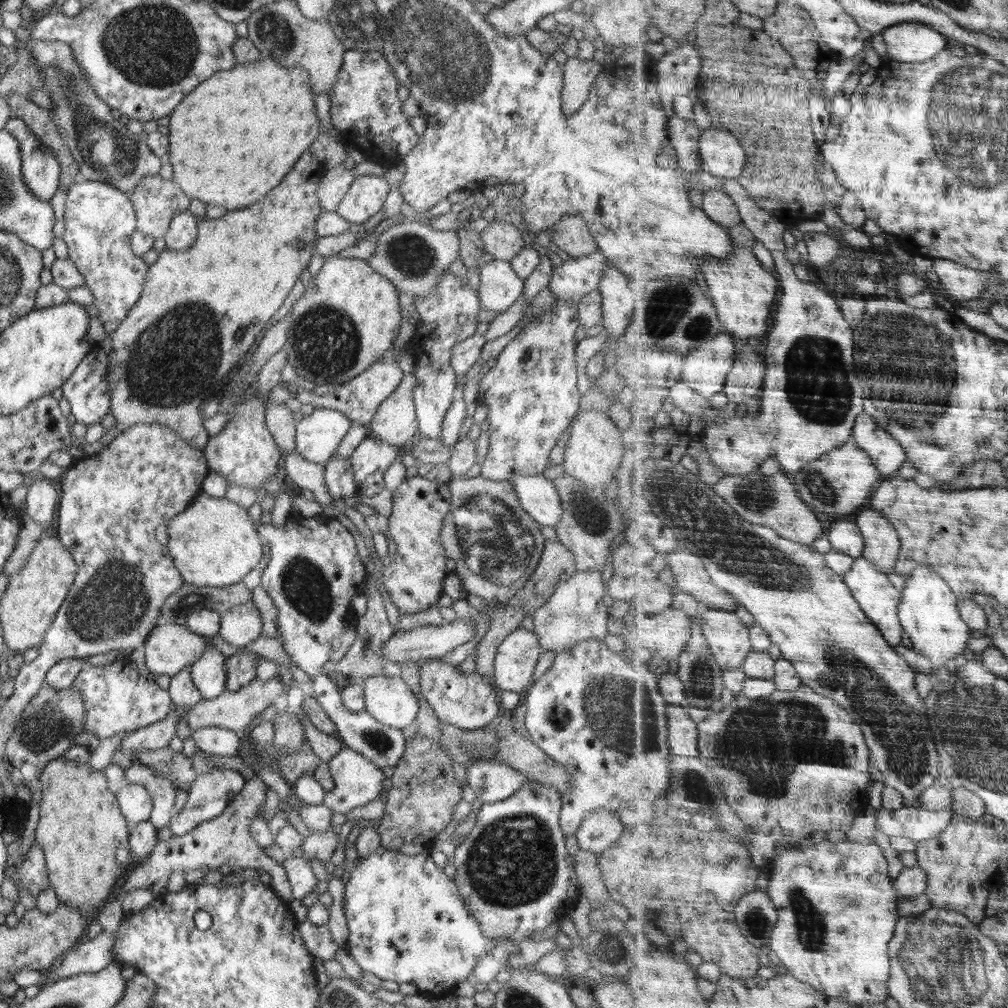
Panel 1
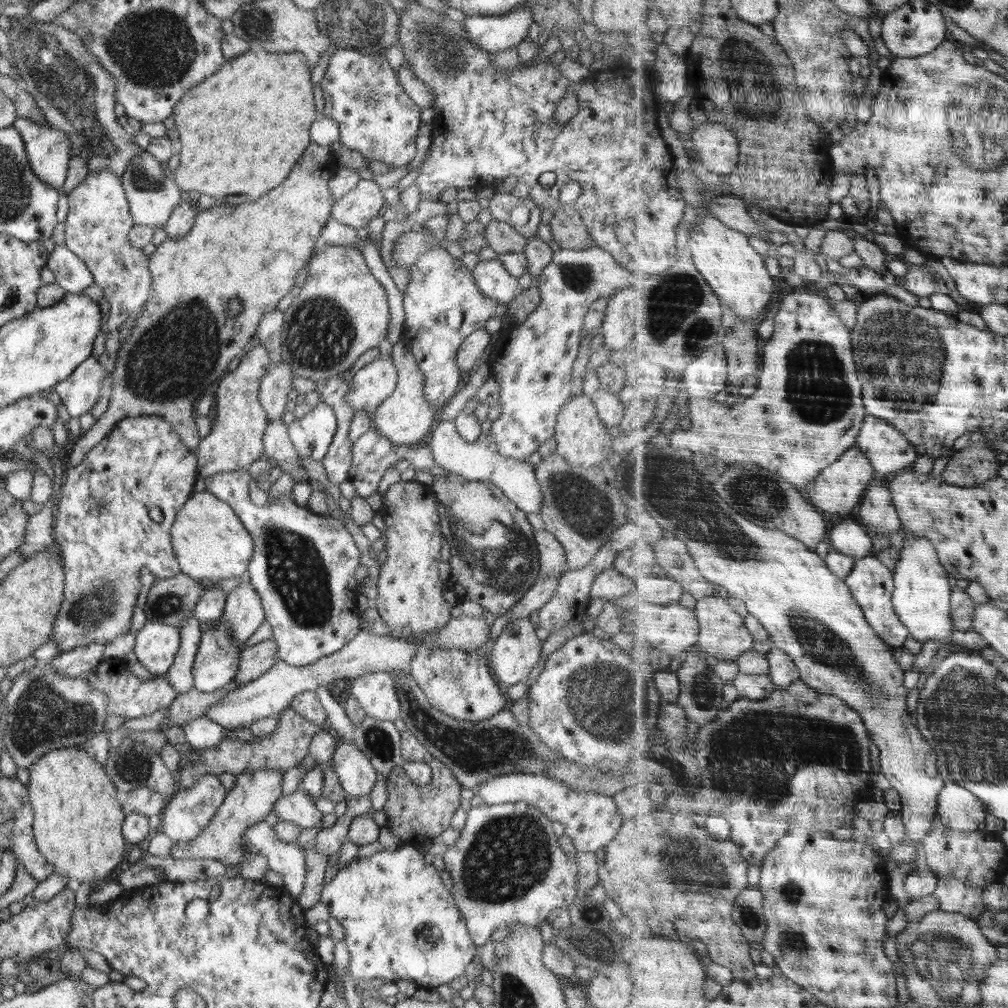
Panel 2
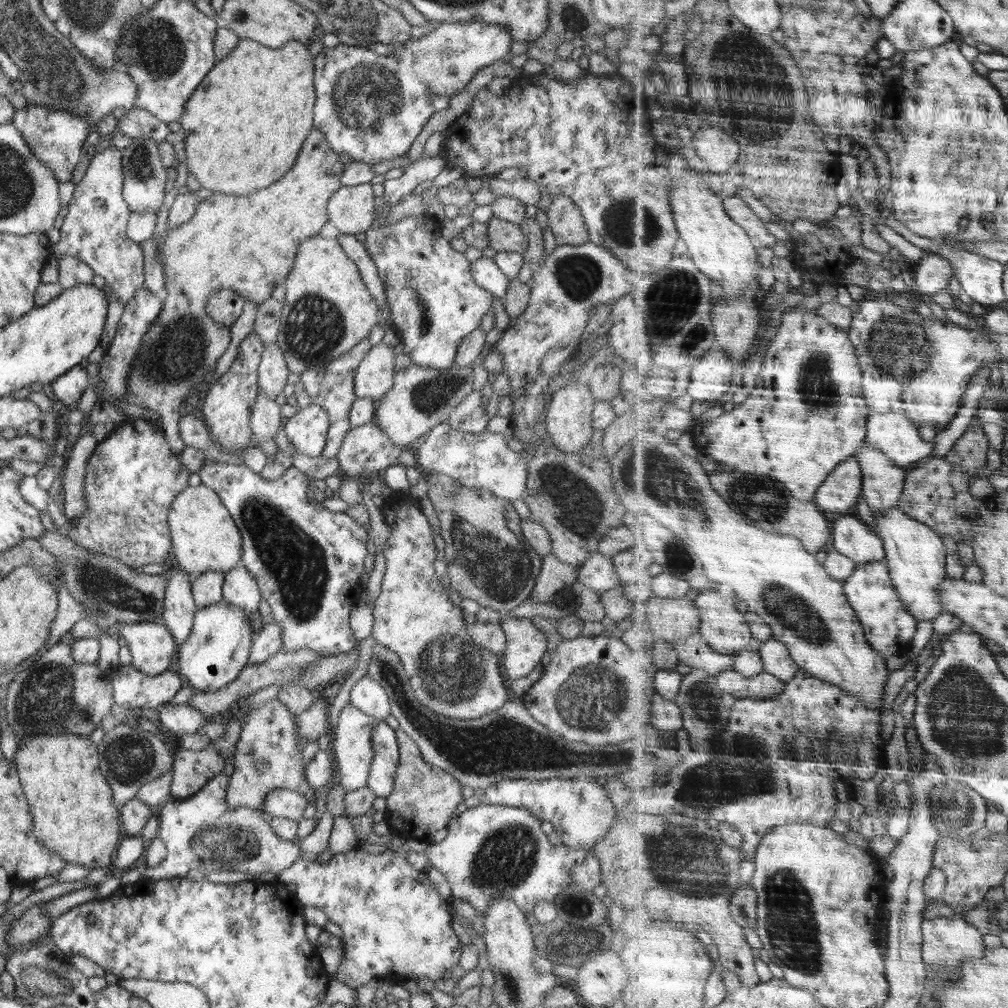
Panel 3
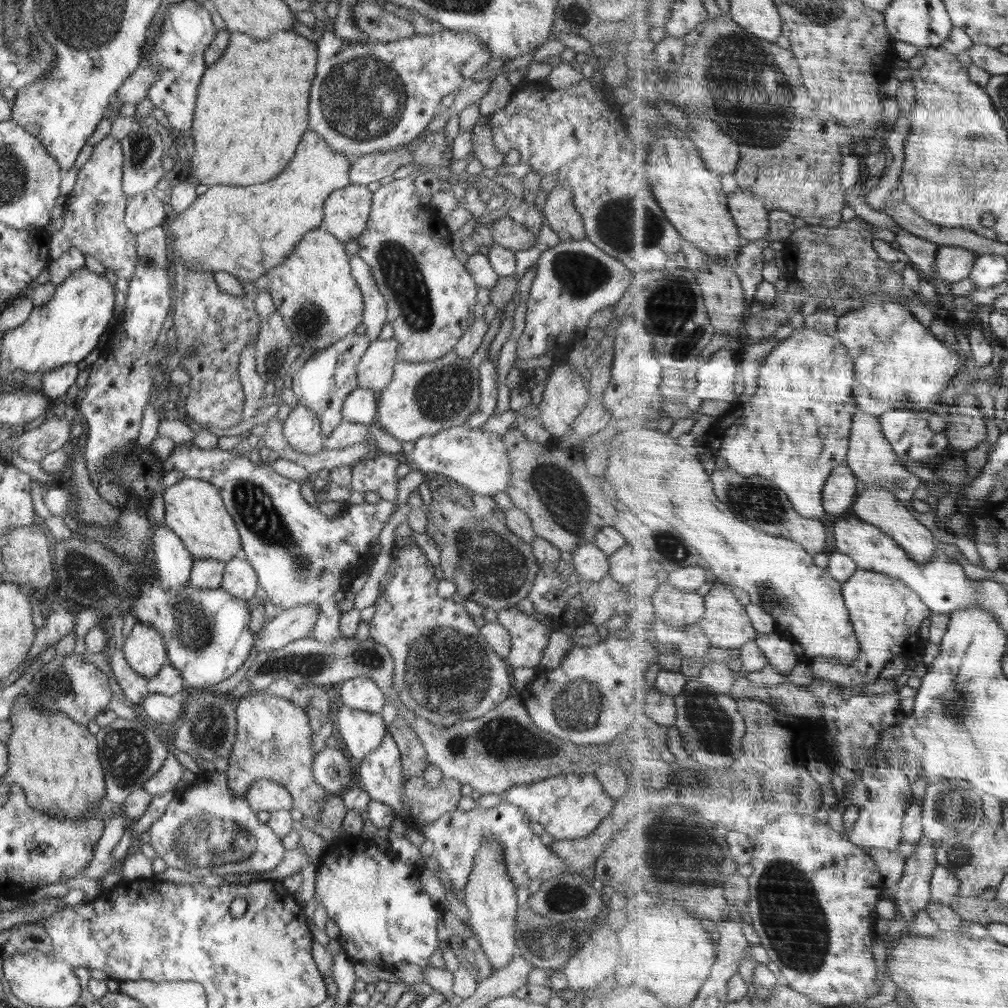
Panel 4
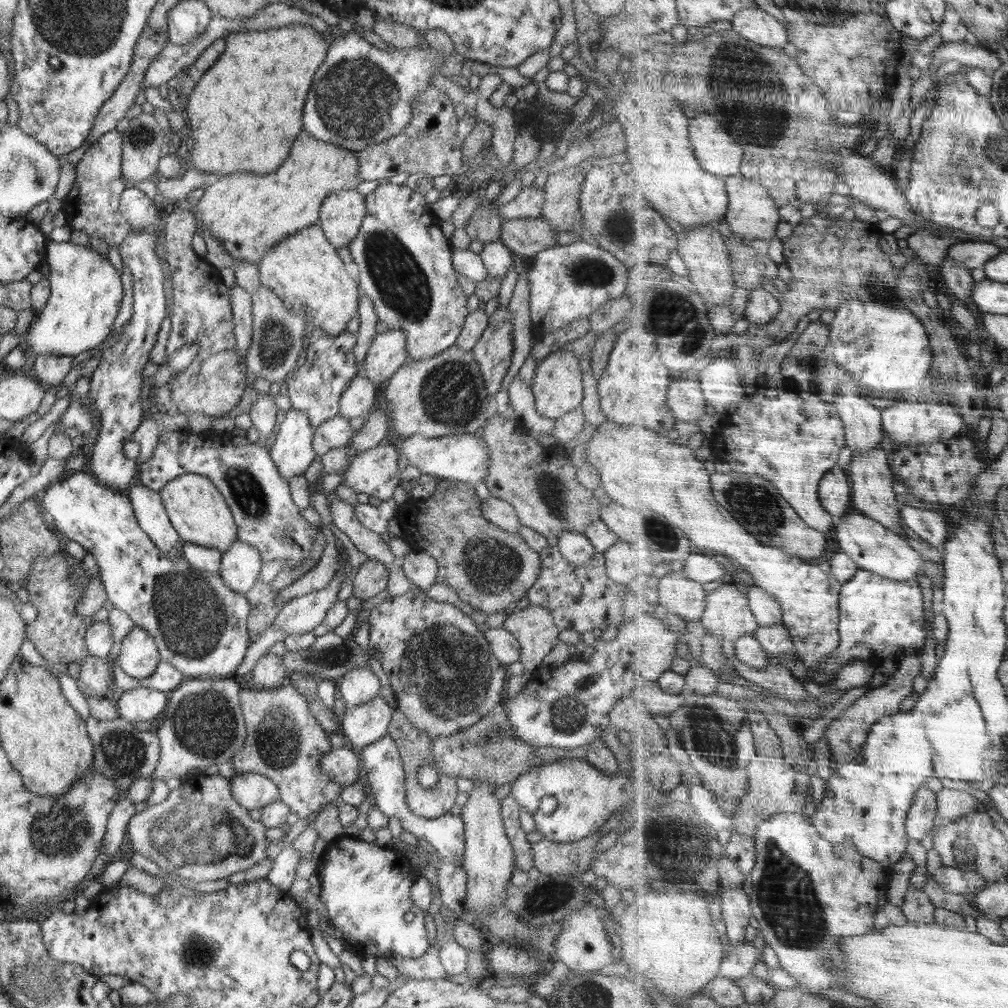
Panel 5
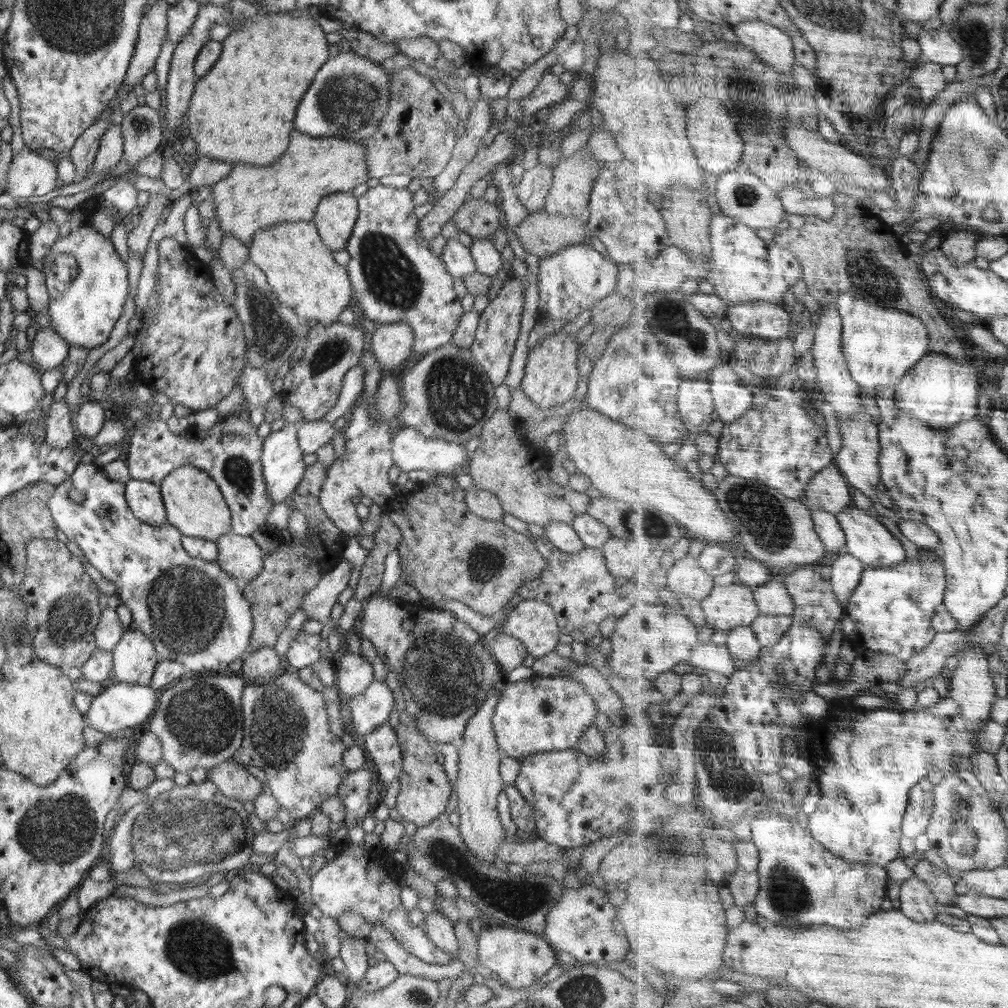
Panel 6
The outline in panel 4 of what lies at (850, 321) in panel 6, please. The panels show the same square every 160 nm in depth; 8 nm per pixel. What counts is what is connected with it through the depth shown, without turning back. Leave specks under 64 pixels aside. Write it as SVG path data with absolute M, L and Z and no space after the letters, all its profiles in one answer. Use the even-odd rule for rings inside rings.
M897 300L875 301L848 311L839 318L836 335L850 348L860 382L870 390L871 396L877 401L902 402L904 396L900 398L900 394L910 394L914 402L926 404L926 408L931 412L941 404L938 401L938 394L942 394L956 378L956 374L962 371L960 370L964 362L962 355L958 356L956 350L938 340L930 327L924 326L924 320L918 320L906 309L904 303Z

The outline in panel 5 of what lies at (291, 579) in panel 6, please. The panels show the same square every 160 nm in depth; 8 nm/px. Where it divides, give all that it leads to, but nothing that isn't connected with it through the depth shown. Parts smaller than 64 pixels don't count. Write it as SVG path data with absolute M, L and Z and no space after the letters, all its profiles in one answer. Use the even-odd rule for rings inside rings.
M258 581L245 594L251 604L247 632L251 642L256 641L261 634L275 621L276 615L283 605L276 602L277 593L272 591L270 583Z

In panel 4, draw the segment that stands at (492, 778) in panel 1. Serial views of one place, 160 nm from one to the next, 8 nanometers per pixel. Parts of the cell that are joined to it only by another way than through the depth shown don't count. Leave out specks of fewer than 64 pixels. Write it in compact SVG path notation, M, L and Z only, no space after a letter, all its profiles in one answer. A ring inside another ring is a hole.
M564 773L534 783L516 784L502 794L504 801L522 808L529 819L539 822L557 840L572 840L594 832L605 816L613 811L615 801L606 794L592 773Z

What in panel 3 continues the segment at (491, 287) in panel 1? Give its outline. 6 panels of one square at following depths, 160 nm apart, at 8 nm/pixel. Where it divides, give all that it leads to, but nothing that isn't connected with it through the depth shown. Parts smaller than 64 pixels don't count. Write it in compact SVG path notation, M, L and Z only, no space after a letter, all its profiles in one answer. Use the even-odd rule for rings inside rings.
M480 257L471 264L471 273L476 281L484 290L502 298L510 282L509 276L506 276L493 261L492 258Z

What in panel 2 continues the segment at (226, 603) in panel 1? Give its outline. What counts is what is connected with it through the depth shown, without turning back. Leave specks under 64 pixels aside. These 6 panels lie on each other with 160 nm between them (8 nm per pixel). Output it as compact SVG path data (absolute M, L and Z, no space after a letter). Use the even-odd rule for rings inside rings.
M182 573L174 576L172 579L154 581L147 594L143 608L147 620L180 628L184 617L194 615L195 602L203 595L207 588L202 587L199 581L190 579L186 574Z

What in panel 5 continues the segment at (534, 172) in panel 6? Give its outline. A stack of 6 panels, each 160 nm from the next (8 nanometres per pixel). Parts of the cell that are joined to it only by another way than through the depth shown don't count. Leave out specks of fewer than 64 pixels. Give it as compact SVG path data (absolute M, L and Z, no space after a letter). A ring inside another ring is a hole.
M534 185L524 187L510 202L500 205L502 220L540 218L544 206L545 191Z

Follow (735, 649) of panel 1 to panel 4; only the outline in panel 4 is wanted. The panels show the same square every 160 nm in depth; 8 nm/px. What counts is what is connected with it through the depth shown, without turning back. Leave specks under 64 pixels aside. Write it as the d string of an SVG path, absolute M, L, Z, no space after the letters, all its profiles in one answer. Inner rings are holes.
M717 583L705 597L707 613L699 623L714 646L740 649L757 640L760 632L731 585Z

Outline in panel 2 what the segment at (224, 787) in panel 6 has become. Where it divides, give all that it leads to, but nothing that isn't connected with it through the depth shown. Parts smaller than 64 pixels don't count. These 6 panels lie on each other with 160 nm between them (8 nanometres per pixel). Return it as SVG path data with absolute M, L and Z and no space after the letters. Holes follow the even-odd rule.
M296 790L289 795L280 795L273 808L280 821L290 821L300 828L321 826L322 812L304 790Z

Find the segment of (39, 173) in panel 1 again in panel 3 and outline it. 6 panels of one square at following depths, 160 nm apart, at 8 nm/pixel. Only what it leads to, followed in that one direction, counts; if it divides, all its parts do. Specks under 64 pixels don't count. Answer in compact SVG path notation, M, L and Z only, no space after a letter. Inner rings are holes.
M28 104L26 108L15 109L11 123L20 131L33 154L46 164L59 182L72 179L72 172L82 159L82 146L90 131L89 120L84 115Z

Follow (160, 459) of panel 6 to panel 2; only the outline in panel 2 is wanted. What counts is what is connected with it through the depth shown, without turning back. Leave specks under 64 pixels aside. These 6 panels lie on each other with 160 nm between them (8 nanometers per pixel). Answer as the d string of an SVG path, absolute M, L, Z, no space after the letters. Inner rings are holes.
M246 469L240 472L220 472L205 478L206 491L234 510L254 541L254 556L248 564L247 576L261 598L265 619L272 627L273 638L279 648L278 658L295 667L316 663L323 656L339 651L360 632L362 616L355 600L360 596L362 587L354 576L360 565L360 551L352 535L338 519L313 513L307 506L298 506L290 494L279 501L268 499L263 506L256 506L249 496L251 479Z

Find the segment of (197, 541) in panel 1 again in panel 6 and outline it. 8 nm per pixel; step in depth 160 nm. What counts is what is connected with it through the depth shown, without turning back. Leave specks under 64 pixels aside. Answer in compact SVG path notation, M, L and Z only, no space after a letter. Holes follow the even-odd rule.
M192 466L176 468L163 478L159 488L165 505L167 521L183 535L216 542L217 538L231 532L230 509L216 482L206 472Z

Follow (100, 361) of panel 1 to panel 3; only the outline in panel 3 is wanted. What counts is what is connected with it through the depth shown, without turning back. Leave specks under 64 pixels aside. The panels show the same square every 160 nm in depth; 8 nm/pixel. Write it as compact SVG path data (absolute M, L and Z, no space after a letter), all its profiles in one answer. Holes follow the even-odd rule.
M76 365L50 384L55 398L61 400L64 406L72 406L77 405L84 389L90 384L88 379L86 368L82 369L82 367Z

